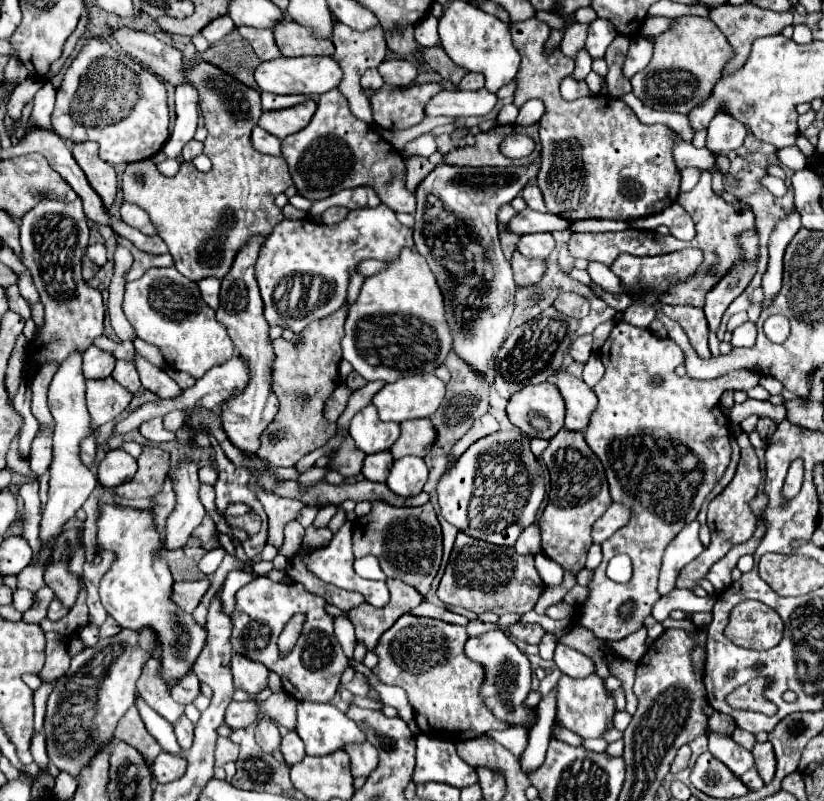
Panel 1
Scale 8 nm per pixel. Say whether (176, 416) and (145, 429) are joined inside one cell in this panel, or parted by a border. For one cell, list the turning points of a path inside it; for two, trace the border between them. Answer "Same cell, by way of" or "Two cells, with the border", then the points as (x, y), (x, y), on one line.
Two cells, with the border (162, 418), (164, 426), (169, 431), (175, 432)

